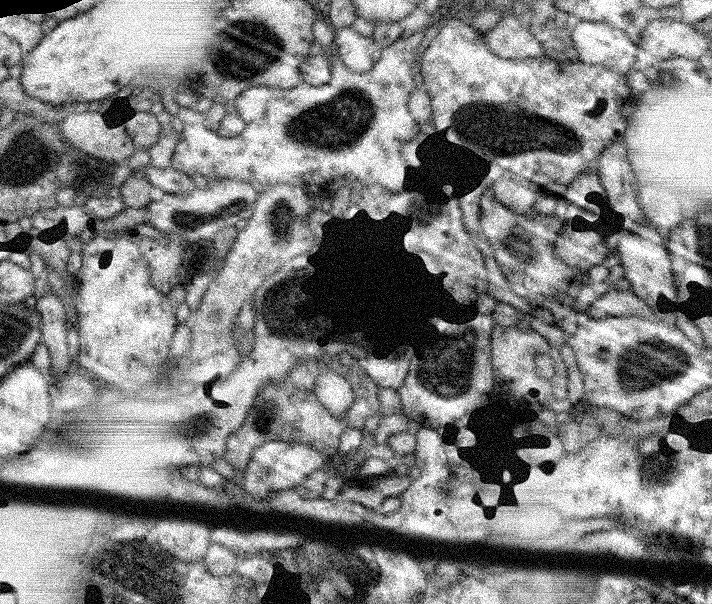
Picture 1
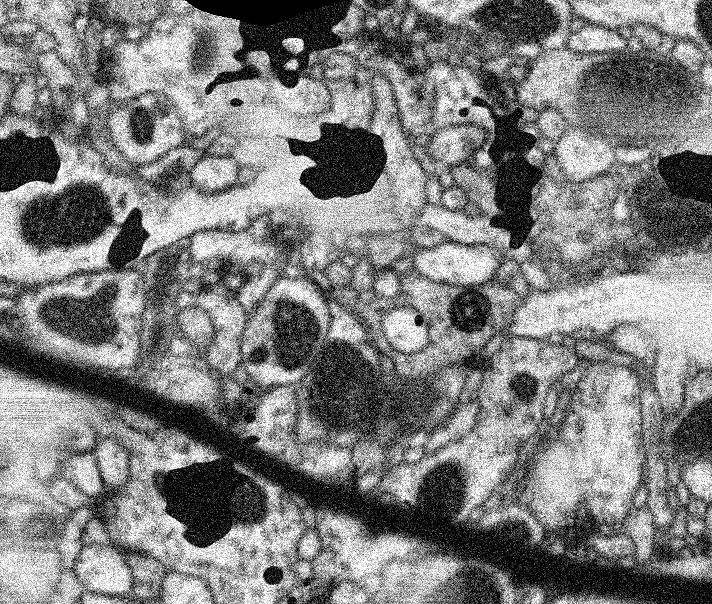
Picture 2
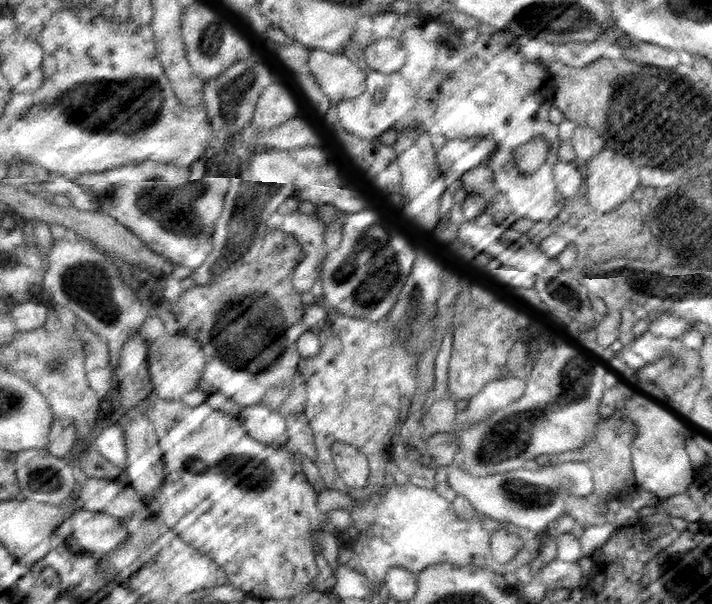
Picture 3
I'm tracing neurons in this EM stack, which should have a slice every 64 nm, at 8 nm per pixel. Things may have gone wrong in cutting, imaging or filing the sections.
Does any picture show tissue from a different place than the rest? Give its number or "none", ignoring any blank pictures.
none

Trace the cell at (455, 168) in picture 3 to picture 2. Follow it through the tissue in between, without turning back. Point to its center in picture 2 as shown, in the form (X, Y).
(454, 145)

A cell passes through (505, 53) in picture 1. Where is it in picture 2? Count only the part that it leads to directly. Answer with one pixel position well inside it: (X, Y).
(183, 598)

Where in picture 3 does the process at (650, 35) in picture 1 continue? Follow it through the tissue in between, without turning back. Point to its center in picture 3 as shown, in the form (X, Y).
(27, 527)

